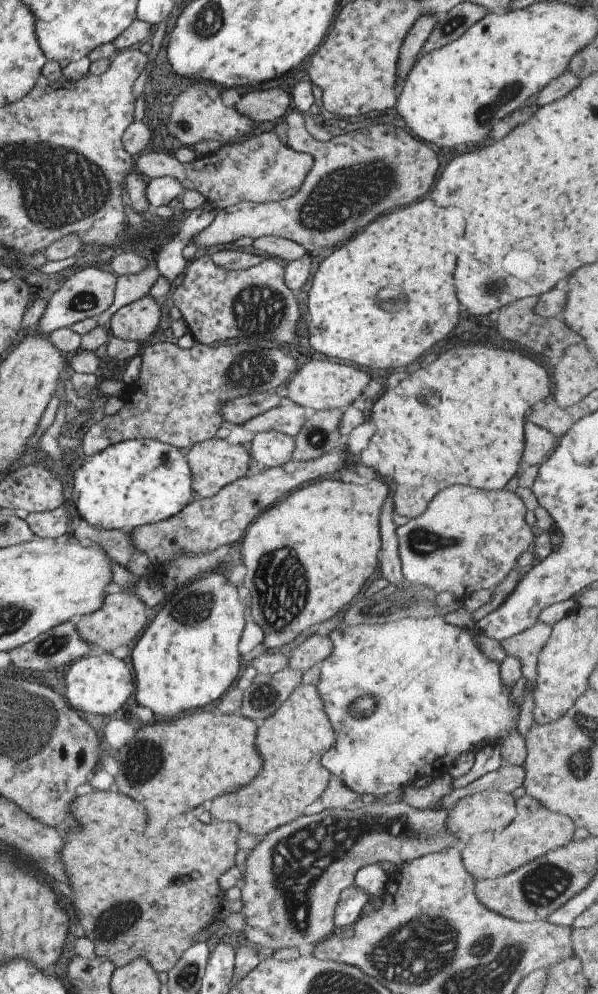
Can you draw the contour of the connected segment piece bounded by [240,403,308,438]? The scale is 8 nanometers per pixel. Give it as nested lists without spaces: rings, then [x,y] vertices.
[[[290,403],[287,406],[277,406],[243,422],[243,430],[256,433],[275,430],[276,432],[295,437],[306,420],[307,408]]]

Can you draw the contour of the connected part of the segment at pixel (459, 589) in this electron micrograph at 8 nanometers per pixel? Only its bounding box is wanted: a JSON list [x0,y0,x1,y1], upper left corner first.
[396,486,535,601]

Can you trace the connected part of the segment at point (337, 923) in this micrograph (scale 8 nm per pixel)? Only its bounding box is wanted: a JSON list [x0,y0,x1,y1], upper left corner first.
[333,885,368,932]

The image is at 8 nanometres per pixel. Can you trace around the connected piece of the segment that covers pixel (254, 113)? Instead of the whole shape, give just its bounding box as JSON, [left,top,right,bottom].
[234,88,289,123]

